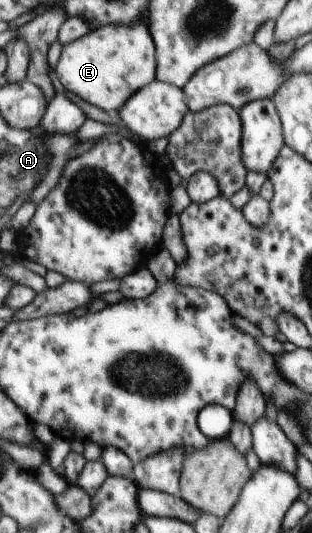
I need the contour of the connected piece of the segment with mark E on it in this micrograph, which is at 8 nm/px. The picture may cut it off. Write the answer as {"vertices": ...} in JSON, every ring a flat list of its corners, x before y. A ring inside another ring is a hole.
{"vertices":[[141,20,134,24,100,26,78,41,71,42,64,47,54,73,69,92,107,113,118,114,140,90,151,86,158,79,158,66,158,47,151,34,149,22]]}

